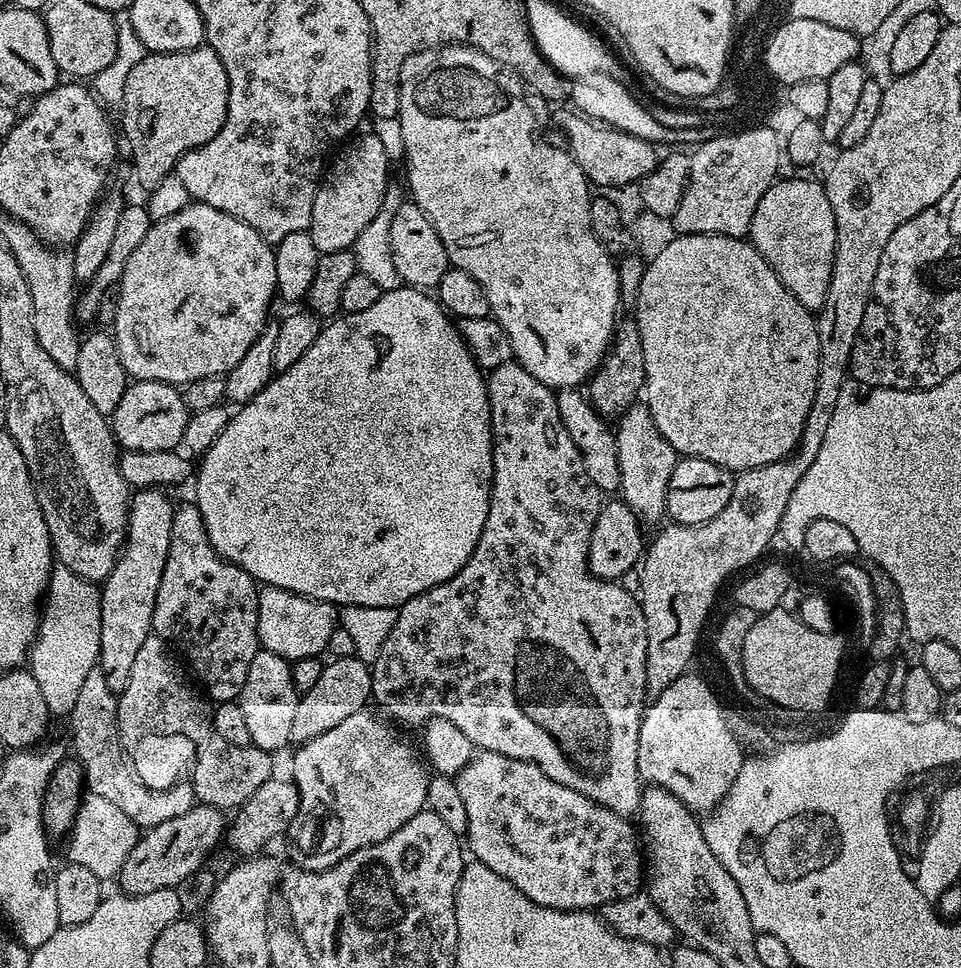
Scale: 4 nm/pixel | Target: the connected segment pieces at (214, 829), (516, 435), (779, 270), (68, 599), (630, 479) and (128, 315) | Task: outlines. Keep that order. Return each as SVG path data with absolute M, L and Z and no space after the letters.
M195 803L186 814L158 822L158 826L147 829L126 856L118 875L119 891L125 896L145 895L148 891L162 888L177 888L190 874L205 867L208 855L226 836L225 813L209 804Z
M515 362L491 369L487 373L486 383L492 419L492 493L486 526L482 526L482 538L478 538L474 554L470 554L466 566L462 566L454 578L434 586L420 596L411 596L405 604L400 605L394 630L390 630L386 646L382 646L382 654L378 654L376 661L370 665L372 700L380 703L393 721L401 720L404 724L423 726L430 718L454 722L454 726L458 726L458 730L462 730L462 734L466 734L466 738L470 738L477 749L537 764L546 778L554 778L554 782L562 782L562 786L570 786L570 790L578 790L578 794L628 818L639 809L642 791L642 781L638 774L638 734L640 719L644 717L646 707L648 645L643 606L633 593L631 596L623 588L623 583L600 580L589 573L590 534L602 507L602 493L598 486L594 486L594 482L590 482L590 474L586 474L578 446L574 446L574 438L570 438L566 426L560 421L557 393L538 382L534 374Z
M777 179L762 194L758 202L758 210L754 210L754 218L748 227L750 243L756 247L758 254L778 274L782 286L802 302L809 310L818 310L822 302L826 302L826 290L830 290L830 274L834 266L834 250L836 249L836 223L834 210L830 210L830 198L826 198L823 183L817 180L783 180Z
M53 567L48 590L42 600L40 627L30 649L32 677L42 689L42 698L46 698L46 706L53 717L67 717L74 710L82 681L90 670L98 667L101 627L100 588L68 568Z
M637 402L629 405L618 418L615 425L616 453L620 463L619 495L624 503L634 510L645 525L652 524L659 516L665 515L666 494L670 486L670 474L674 474L678 454L666 438L654 426L654 418L650 414L647 403Z
M189 202L178 214L170 214L170 218L162 218L153 223L152 229L138 242L138 250L130 254L130 262L126 262L126 270L122 270L122 278L118 285L116 298L116 317L110 326L110 331L116 338L116 349L118 358L122 360L122 366L127 370L132 380L157 380L183 386L194 382L198 378L210 378L211 376L227 377L238 362L242 362L242 357L246 355L246 350L254 346L254 338L262 334L265 324L269 323L268 307L276 296L276 275L274 274L274 258L276 253L273 245L267 244L246 222L226 214L222 210L214 210L214 206L206 206Z

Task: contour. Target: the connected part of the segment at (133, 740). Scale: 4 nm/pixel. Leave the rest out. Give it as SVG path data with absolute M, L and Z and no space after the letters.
M151 634L146 638L146 642L139 647L138 654L135 655L129 681L123 692L119 693L114 717L116 731L120 733L120 747L128 755L132 769L146 786L154 790L166 790L181 783L191 773L192 764L196 760L196 749L210 732L209 701L184 681L184 676L176 669L171 655L173 656L173 653L169 645L162 637Z

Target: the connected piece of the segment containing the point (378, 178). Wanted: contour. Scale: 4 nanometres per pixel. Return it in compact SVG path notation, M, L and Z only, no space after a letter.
M359 136L347 141L348 148L339 149L340 157L333 164L331 161L316 189L310 231L314 246L322 254L351 249L358 234L362 234L362 230L374 222L386 199L388 148L376 136Z

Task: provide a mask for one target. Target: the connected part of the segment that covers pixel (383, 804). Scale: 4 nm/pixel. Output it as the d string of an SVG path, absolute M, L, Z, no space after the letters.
M371 710L350 714L350 718L346 718L346 722L338 722L334 730L326 730L295 749L290 779L297 786L300 801L298 812L286 833L288 852L295 867L306 872L332 868L342 858L354 854L354 850L362 850L374 842L382 842L382 838L390 838L390 834L406 826L414 814L425 811L429 765L422 759L421 753L417 749L416 753L391 728L393 725L384 720L379 720Z

